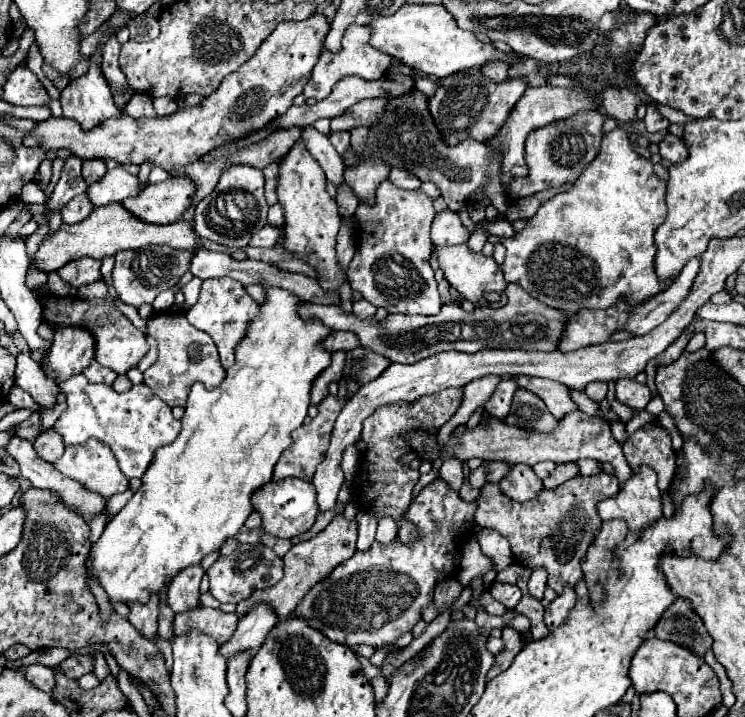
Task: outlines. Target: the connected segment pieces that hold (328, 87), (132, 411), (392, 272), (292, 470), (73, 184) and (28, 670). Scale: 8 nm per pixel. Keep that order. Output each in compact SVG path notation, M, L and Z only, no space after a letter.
M350 26L342 38L342 50L338 54L322 50L320 60L316 62L312 76L304 88L304 96L314 100L324 100L332 92L338 80L348 76L360 76L364 80L380 80L384 74L388 74L388 68L390 68L390 56L378 52L376 48L370 48L370 26Z
M76 374L60 382L58 388L68 398L66 412L62 412L54 424L54 430L62 436L64 446L82 446L90 438L108 444L128 480L140 478L152 462L156 448L170 444L180 432L180 420L172 416L170 406L162 402L146 384L136 384L118 394L112 386L90 384L82 374Z
M384 180L376 188L374 204L360 202L354 218L360 222L354 260L348 264L348 280L376 308L382 306L394 314L438 314L440 294L436 290L434 270L428 260L432 254L430 224L434 218L432 198L421 189L404 190Z
M326 396L320 404L318 404L318 416L312 420L309 424L303 424L292 432L294 436L294 444L290 448L286 448L286 452L282 452L276 468L274 468L274 476L272 480L278 482L278 480L284 480L284 478L290 478L290 476L296 476L300 480L312 480L314 476L314 470L316 466L324 460L326 456L326 450L328 450L328 442L330 442L330 436L332 436L332 426L334 426L334 420L336 416L340 414L340 410L344 408L344 404L350 400L350 396L346 398L340 398L340 396Z
M70 156L62 168L62 174L60 174L60 180L50 196L50 200L46 202L46 220L54 214L54 212L60 212L60 208L64 208L64 204L68 200L72 200L74 196L78 194L84 194L88 190L82 174L80 174L80 166L82 166L82 160L78 156Z
M32 664L32 666L22 666L20 672L24 674L24 678L34 684L38 690L50 692L54 688L54 672L48 666L42 664Z

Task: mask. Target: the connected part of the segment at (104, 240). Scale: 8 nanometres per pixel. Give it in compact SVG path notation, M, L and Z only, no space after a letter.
M110 204L110 206L94 208L86 220L82 220L74 226L62 224L62 228L54 236L44 238L44 242L40 244L40 248L36 252L36 266L44 272L52 272L52 270L62 268L66 262L78 260L84 256L102 260L104 256L114 256L118 250L134 250L134 248L144 248L144 246L152 246L152 244L166 244L170 248L188 250L188 252L198 250L196 232L190 222L180 220L180 222L172 222L168 226L146 224L144 220L134 218L124 206Z

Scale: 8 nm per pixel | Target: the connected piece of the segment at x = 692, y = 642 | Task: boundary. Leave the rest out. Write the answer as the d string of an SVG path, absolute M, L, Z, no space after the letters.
M676 598L674 604L662 614L654 626L654 636L684 646L700 658L704 658L706 650L710 650L714 644L706 632L706 626L702 624L702 618L690 608L690 600L682 598Z

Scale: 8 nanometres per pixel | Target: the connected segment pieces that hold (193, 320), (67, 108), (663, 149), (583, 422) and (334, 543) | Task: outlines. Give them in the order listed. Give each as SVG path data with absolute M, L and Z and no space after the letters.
M210 278L210 280L204 280L202 282L200 298L186 312L186 318L198 330L204 330L204 332L210 334L210 338L214 340L214 344L218 348L222 368L228 370L230 366L234 366L234 360L236 360L234 358L234 348L246 336L248 326L250 326L250 320L256 316L256 312L260 312L260 304L256 304L248 296L248 292L244 290L242 284L238 284L236 280L230 280L230 278Z
M96 50L90 70L60 92L64 116L82 124L84 130L96 128L110 118L122 116L122 110L114 104L112 92L102 78L100 50Z
M666 134L664 140L658 146L660 146L660 156L670 160L670 162L680 162L680 160L684 160L688 156L682 138L678 138L674 134Z
M576 410L570 416L564 416L562 420L558 420L558 426L552 434L526 432L522 428L504 424L498 418L492 418L488 428L476 426L476 430L468 430L462 436L460 442L450 438L444 450L446 450L446 458L456 456L458 460L470 460L470 458L476 456L476 458L482 458L482 460L502 460L502 462L510 462L510 464L520 464L522 462L522 464L528 464L528 466L534 466L534 464L544 462L544 460L550 460L550 462L556 462L556 464L576 462L576 460L588 458L588 454L592 454L594 460L608 462L608 464L614 466L620 486L624 486L624 482L630 480L630 476L632 476L632 470L626 464L626 458L622 454L622 446L618 444L618 440L614 440L608 422L598 418L598 416L588 416L580 410Z
M336 516L318 536L294 544L288 554L282 558L284 560L284 578L274 584L274 588L268 588L266 592L254 592L254 596L250 596L250 600L242 600L242 604L236 604L236 614L238 618L242 618L242 612L246 612L246 608L250 608L250 604L258 604L258 600L266 600L268 604L274 604L274 608L278 608L278 618L288 618L292 616L292 612L296 610L296 606L300 604L302 596L306 596L306 592L322 582L338 564L346 562L350 556L354 556L356 552L356 522L348 522L344 516Z

